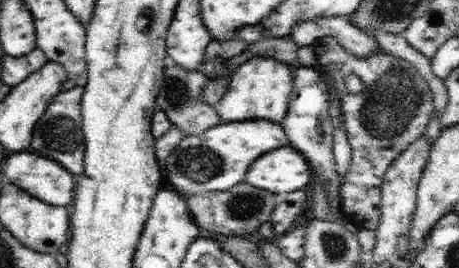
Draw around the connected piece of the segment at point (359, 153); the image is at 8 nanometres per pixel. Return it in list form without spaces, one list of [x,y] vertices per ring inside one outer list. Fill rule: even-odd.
[[[331,35],[325,36],[312,45],[315,51],[317,63],[334,80],[338,94],[340,95],[341,113],[344,120],[344,127],[347,131],[349,145],[352,147],[351,168],[347,171],[341,186],[341,211],[345,217],[345,222],[352,223],[357,229],[376,230],[381,219],[382,202],[382,181],[385,171],[389,169],[393,160],[402,153],[410,143],[413,143],[426,133],[425,127],[431,121],[433,113],[433,93],[428,87],[428,83],[423,75],[413,66],[413,63],[395,57],[387,51],[381,50],[368,55],[368,57],[356,57],[347,49],[341,46],[341,43]],[[347,75],[357,75],[363,82],[363,91],[359,93],[349,92],[345,82]]]

